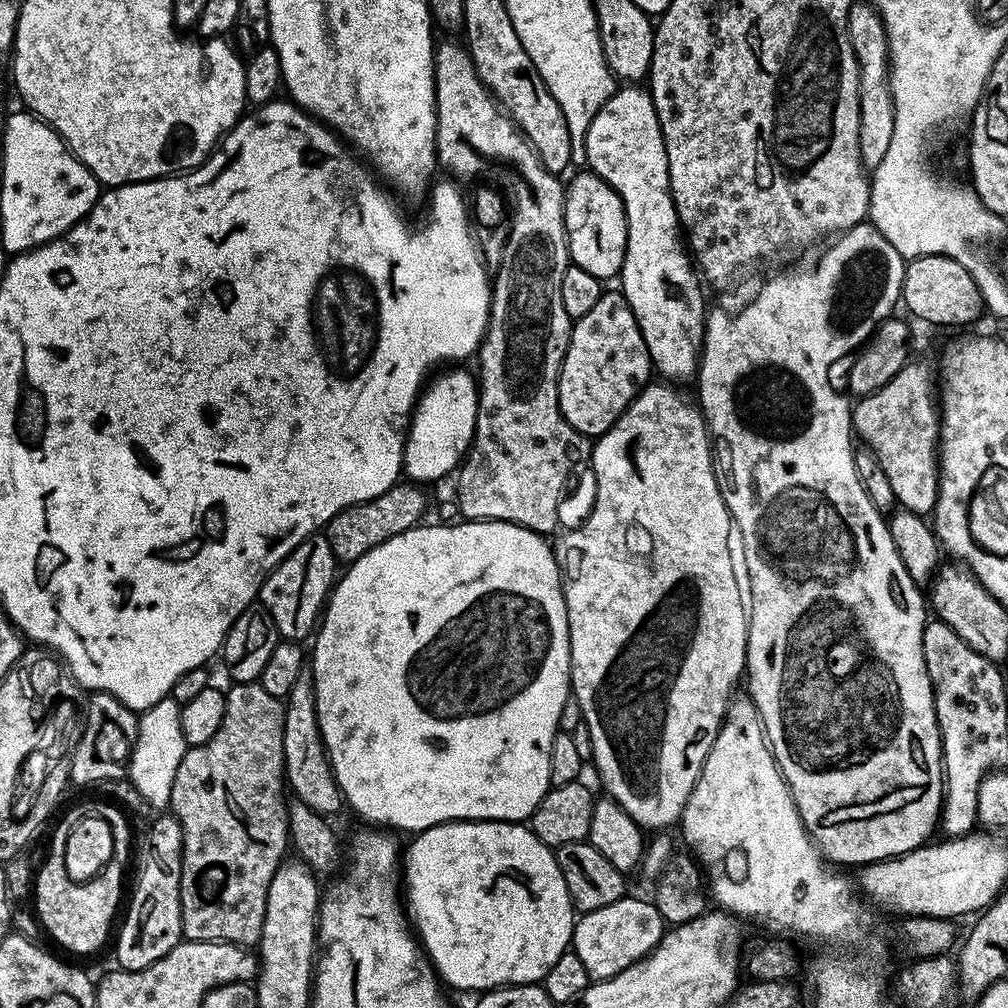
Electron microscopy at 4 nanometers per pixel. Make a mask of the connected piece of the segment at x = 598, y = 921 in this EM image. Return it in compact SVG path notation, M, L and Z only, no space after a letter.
M628 894L610 906L602 906L602 910L583 913L572 929L570 948L578 954L578 958L582 958L582 966L586 966L589 977L599 982L617 976L652 953L665 931L666 923L653 901L648 898L635 900L632 894Z

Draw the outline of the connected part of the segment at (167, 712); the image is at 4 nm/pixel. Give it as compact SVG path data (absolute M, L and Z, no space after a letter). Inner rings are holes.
M165 698L139 717L136 729L136 745L132 748L132 759L126 765L127 775L132 775L136 792L152 808L167 809L174 786L174 774L178 774L178 762L182 762L189 745L182 734L180 721L181 704L177 700Z

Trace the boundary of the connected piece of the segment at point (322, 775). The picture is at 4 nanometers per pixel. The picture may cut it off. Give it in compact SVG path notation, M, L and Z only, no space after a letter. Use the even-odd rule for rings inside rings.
M305 666L294 682L294 690L286 698L284 710L284 733L282 734L284 751L284 778L291 795L297 800L306 802L310 810L319 812L325 818L332 818L342 808L340 787L332 773L332 764L322 742L316 713L316 691L311 667Z

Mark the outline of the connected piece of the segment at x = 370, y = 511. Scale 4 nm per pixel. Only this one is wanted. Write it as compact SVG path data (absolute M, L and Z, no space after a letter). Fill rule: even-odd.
M398 482L386 494L334 514L326 525L326 535L337 561L344 566L352 564L362 558L362 554L374 550L374 546L417 527L425 519L424 511L428 508L428 496L420 488L423 487L416 482Z

